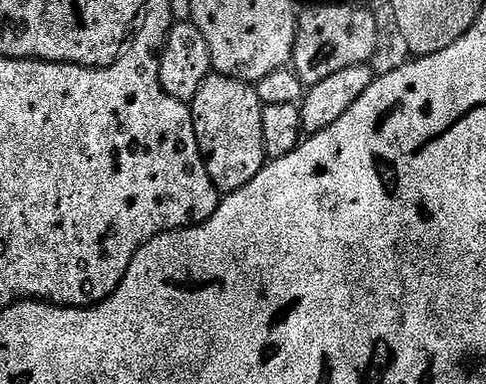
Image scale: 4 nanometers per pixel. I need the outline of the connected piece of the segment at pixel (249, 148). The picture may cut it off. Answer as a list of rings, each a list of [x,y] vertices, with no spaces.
[[[211,74],[189,103],[193,130],[211,181],[220,193],[241,190],[263,168],[265,153],[261,134],[261,114],[264,105],[248,81]]]

